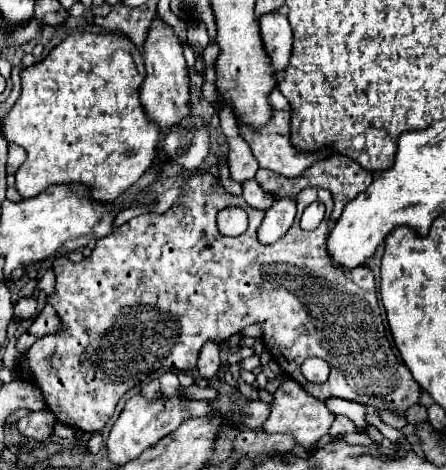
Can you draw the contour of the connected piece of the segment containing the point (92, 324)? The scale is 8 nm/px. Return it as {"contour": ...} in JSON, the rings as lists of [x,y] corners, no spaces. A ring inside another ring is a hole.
{"contour":[[[198,173],[184,183],[186,195],[166,213],[148,213],[130,219],[112,235],[100,239],[92,255],[84,257],[80,263],[72,263],[64,255],[54,259],[56,293],[48,297],[48,303],[60,311],[62,329],[38,339],[28,353],[22,355],[22,363],[36,373],[36,383],[54,417],[84,433],[102,431],[114,415],[120,397],[144,379],[148,371],[162,367],[192,371],[196,369],[198,353],[206,341],[226,341],[252,323],[262,325],[264,345],[282,371],[320,401],[340,397],[394,415],[406,415],[412,405],[418,405],[422,387],[414,381],[410,369],[398,359],[386,339],[372,269],[366,265],[340,269],[340,265],[332,265],[328,257],[326,241],[334,207],[332,193],[328,193],[328,189],[304,189],[304,193],[296,197],[298,217],[290,231],[278,243],[260,245],[256,229],[264,219],[264,211],[250,207],[242,197],[228,195],[224,187],[216,187],[216,181],[218,179],[210,173]],[[312,201],[322,201],[326,205],[326,217],[318,229],[302,231],[298,221],[304,207]],[[220,205],[244,205],[250,221],[248,231],[240,237],[222,235],[216,227]],[[308,357],[320,357],[330,365],[330,377],[324,383],[310,383],[304,379],[300,365]]]}

